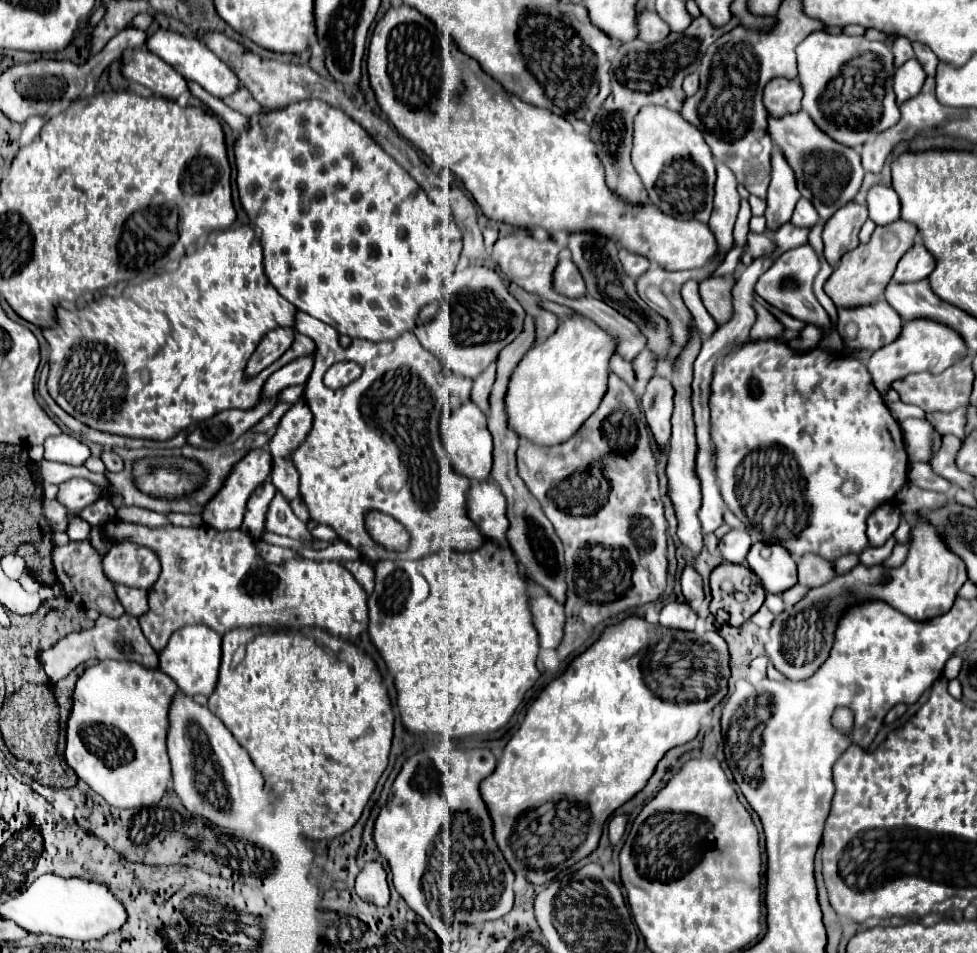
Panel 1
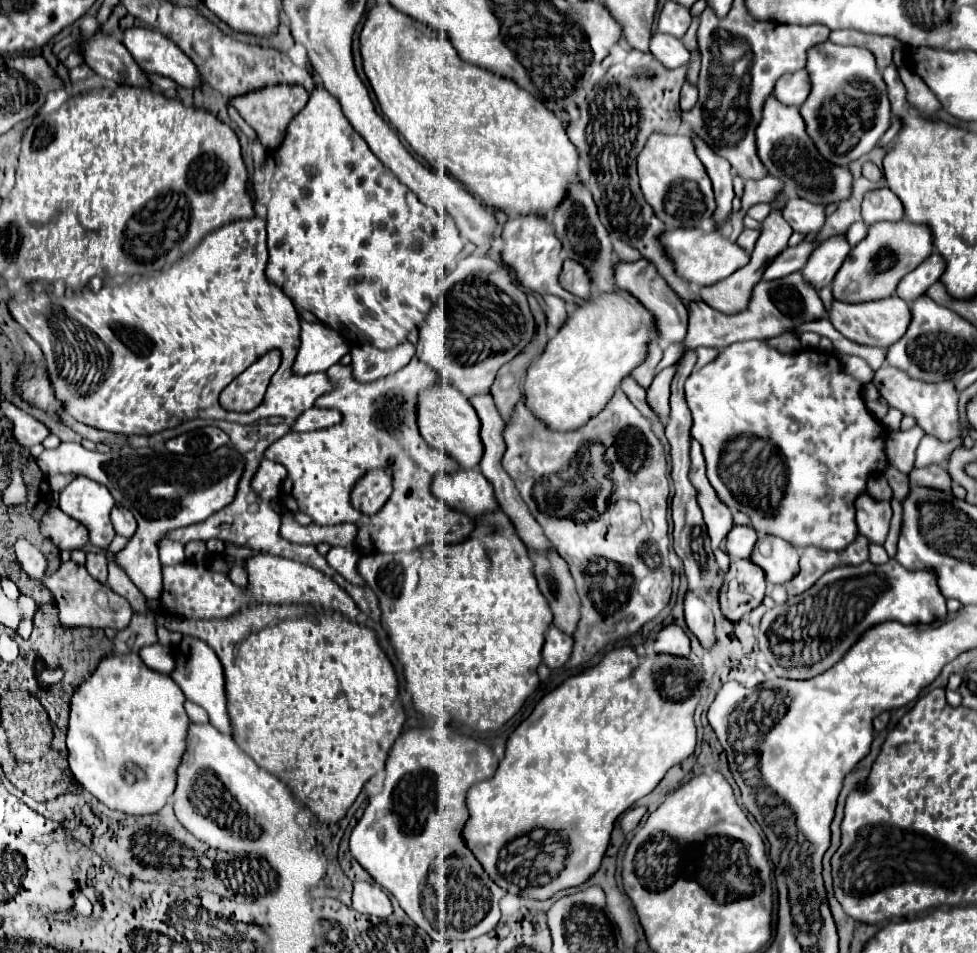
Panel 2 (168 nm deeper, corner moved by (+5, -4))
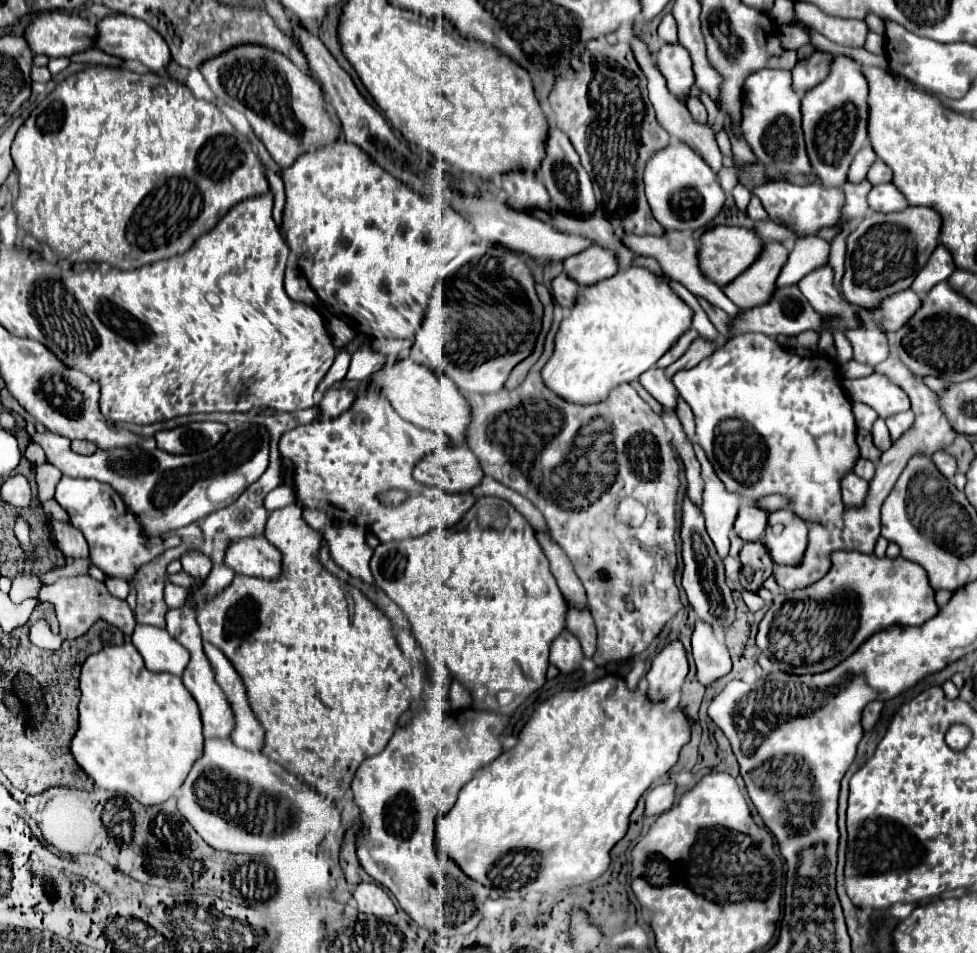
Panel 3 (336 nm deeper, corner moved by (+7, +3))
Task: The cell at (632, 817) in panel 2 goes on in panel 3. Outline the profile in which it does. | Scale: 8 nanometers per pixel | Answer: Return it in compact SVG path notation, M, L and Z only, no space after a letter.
M675 783L651 789L647 795L645 813L647 815L659 815L659 813L665 813L667 809L671 809L673 801L675 801L675 789L677 789Z

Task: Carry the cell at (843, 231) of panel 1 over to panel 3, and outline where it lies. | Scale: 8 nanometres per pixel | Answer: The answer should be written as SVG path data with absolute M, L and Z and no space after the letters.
M821 267L821 271L813 271L813 275L807 275L799 283L801 293L807 297L809 305L831 325L833 337L835 337L835 349L841 363L853 359L853 349L849 339L845 337L845 331L849 329L861 329L865 327L859 319L853 305L849 305L839 289L833 285L833 269Z

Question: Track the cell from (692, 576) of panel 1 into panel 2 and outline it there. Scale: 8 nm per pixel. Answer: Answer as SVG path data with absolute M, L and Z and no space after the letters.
M691 590L685 594L685 620L687 620L689 630L701 640L705 648L709 648L715 642L713 614L703 602L703 598Z

